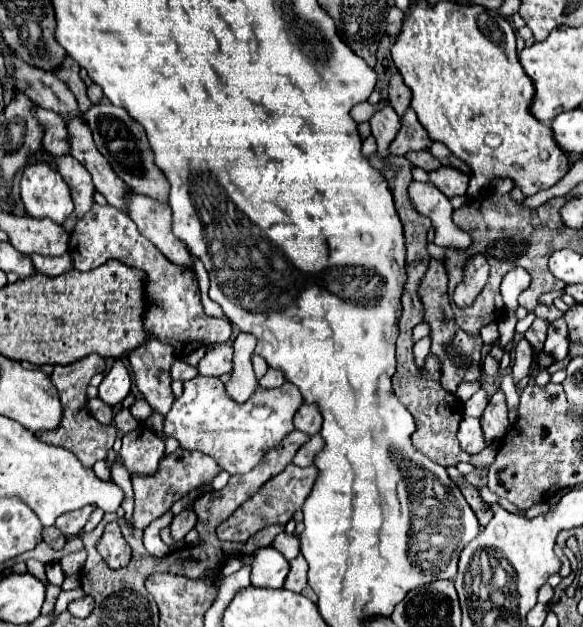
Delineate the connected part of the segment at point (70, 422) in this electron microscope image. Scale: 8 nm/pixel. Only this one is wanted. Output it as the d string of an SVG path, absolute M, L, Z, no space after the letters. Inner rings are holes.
M97 353L87 355L87 357L83 357L83 359L75 361L75 363L69 363L69 365L57 365L53 375L51 375L51 381L53 381L53 385L57 387L57 391L61 395L63 421L61 421L59 429L55 429L55 431L35 433L41 441L51 443L51 445L59 445L59 447L75 453L85 467L93 467L97 461L107 459L107 451L113 447L115 437L117 437L115 427L101 425L87 411L87 393L85 393L87 385L89 385L93 375L103 373L103 371L105 371L105 359L101 359L101 355L97 355Z

